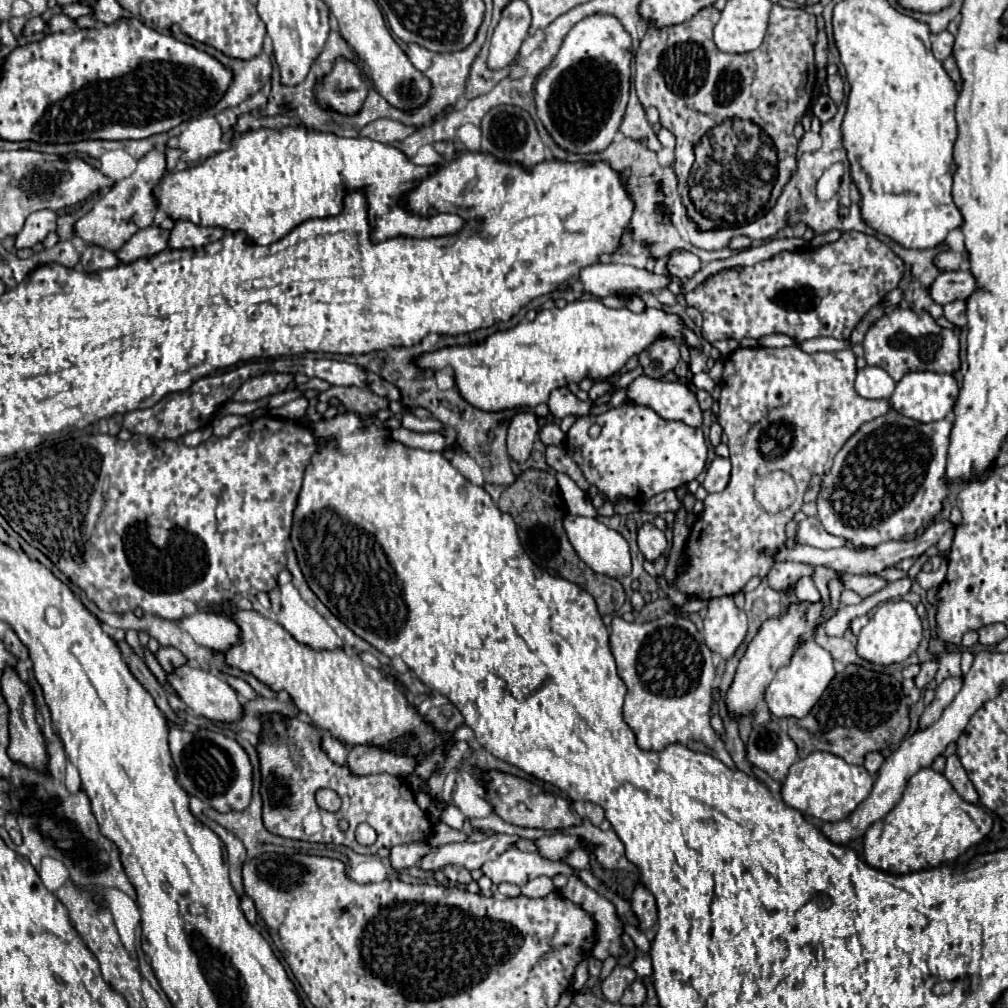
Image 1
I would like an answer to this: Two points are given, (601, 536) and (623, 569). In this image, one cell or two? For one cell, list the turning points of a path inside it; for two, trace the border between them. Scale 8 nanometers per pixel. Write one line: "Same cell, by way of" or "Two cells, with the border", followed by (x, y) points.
Same cell, by way of (605, 549), (617, 555)

